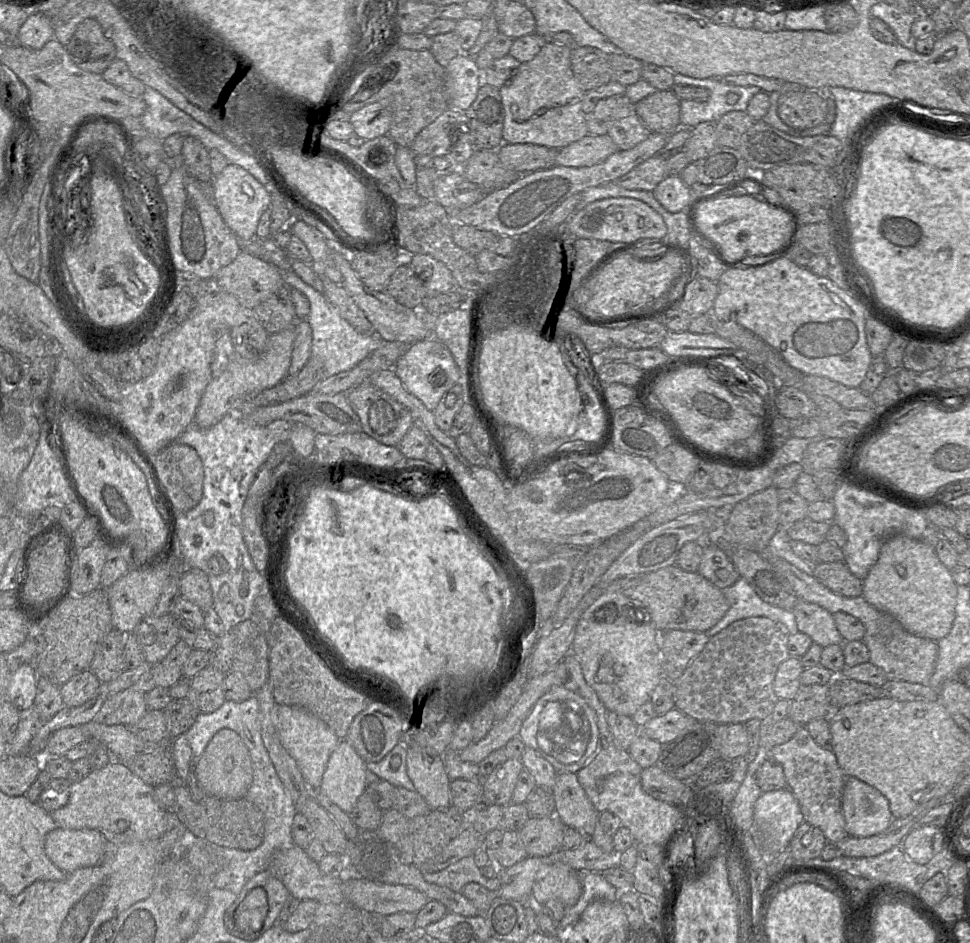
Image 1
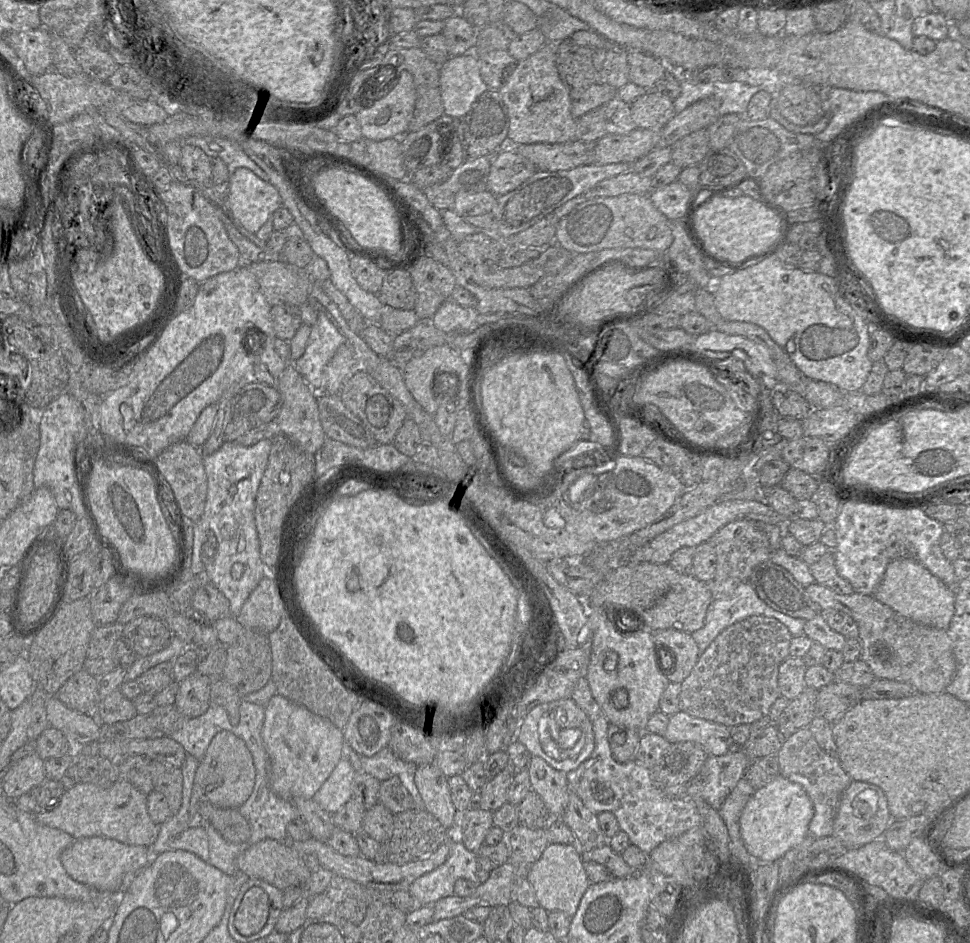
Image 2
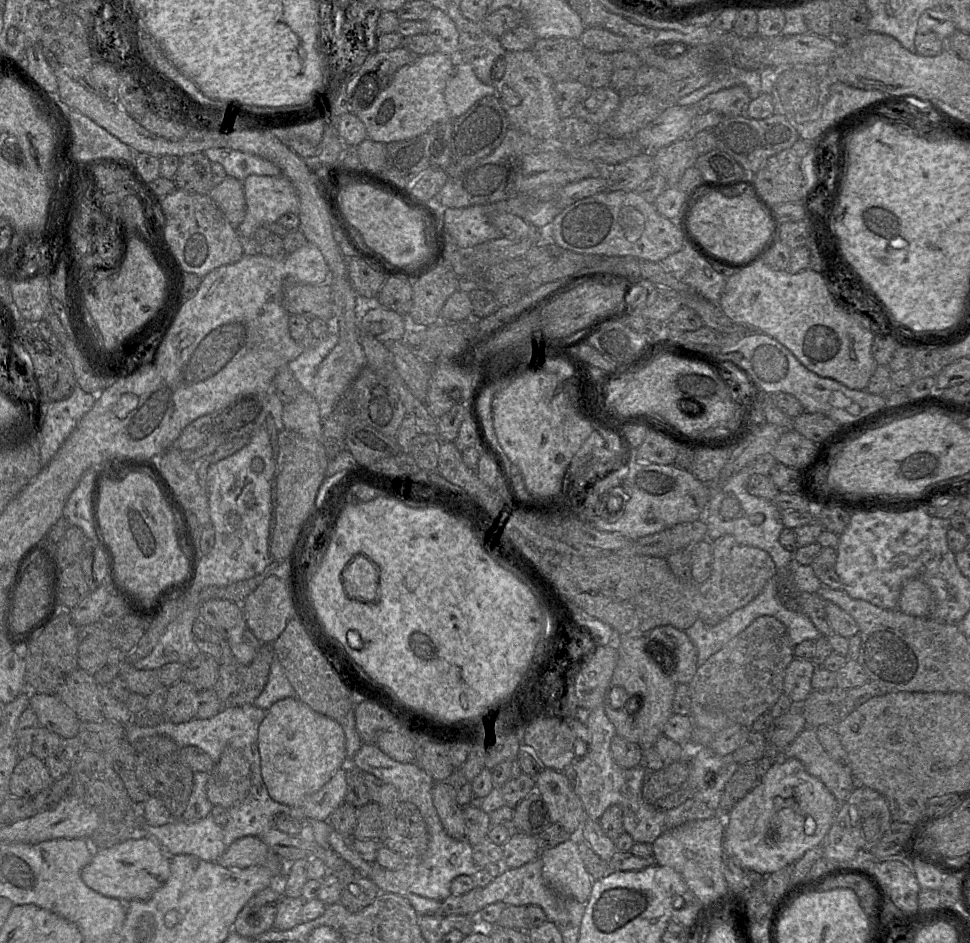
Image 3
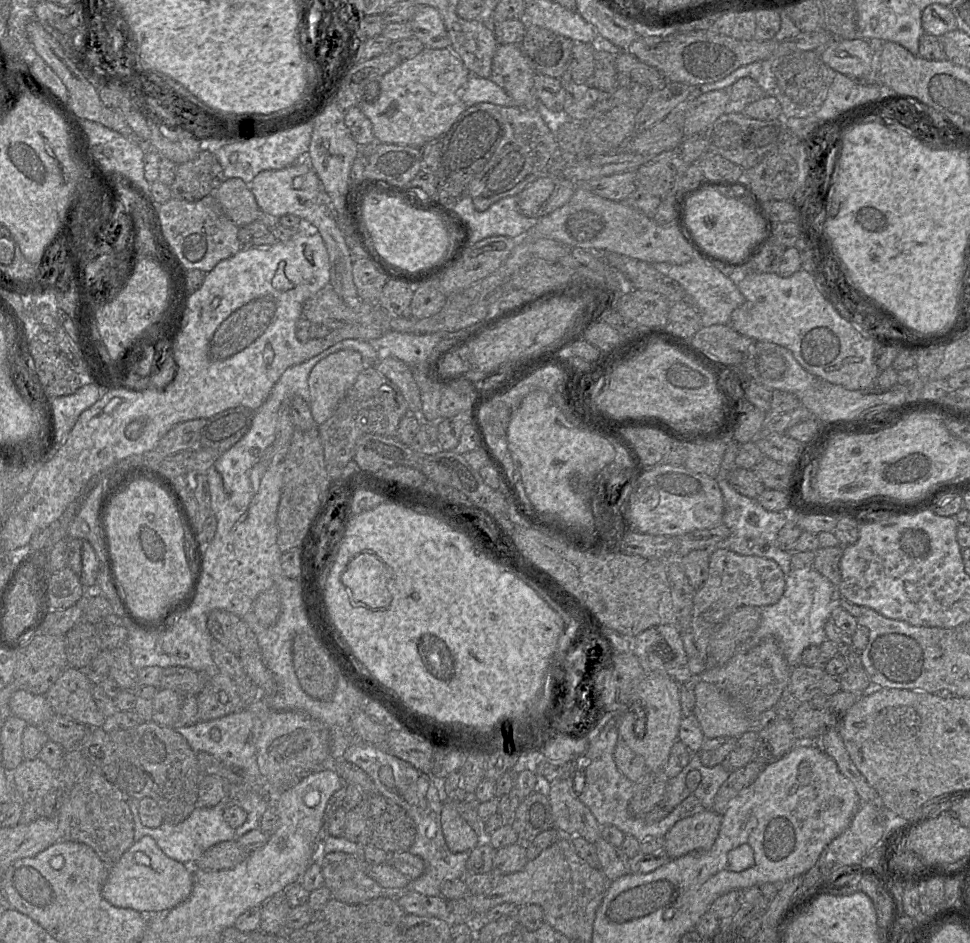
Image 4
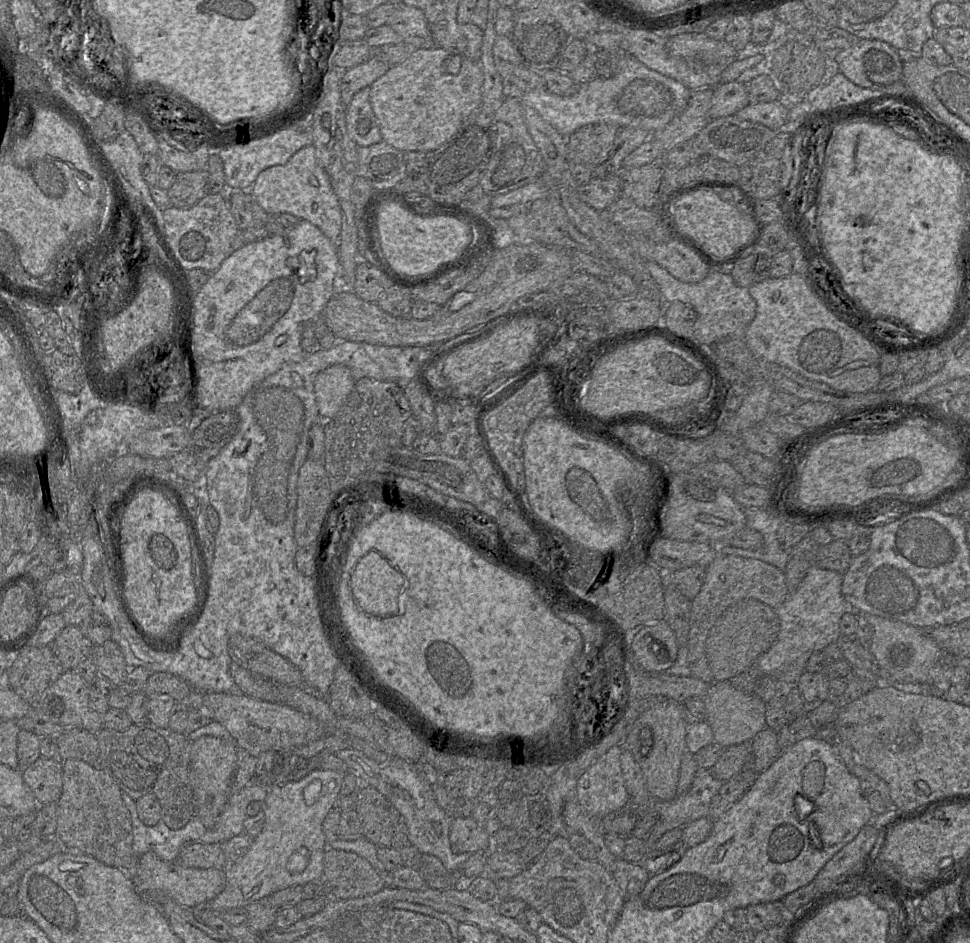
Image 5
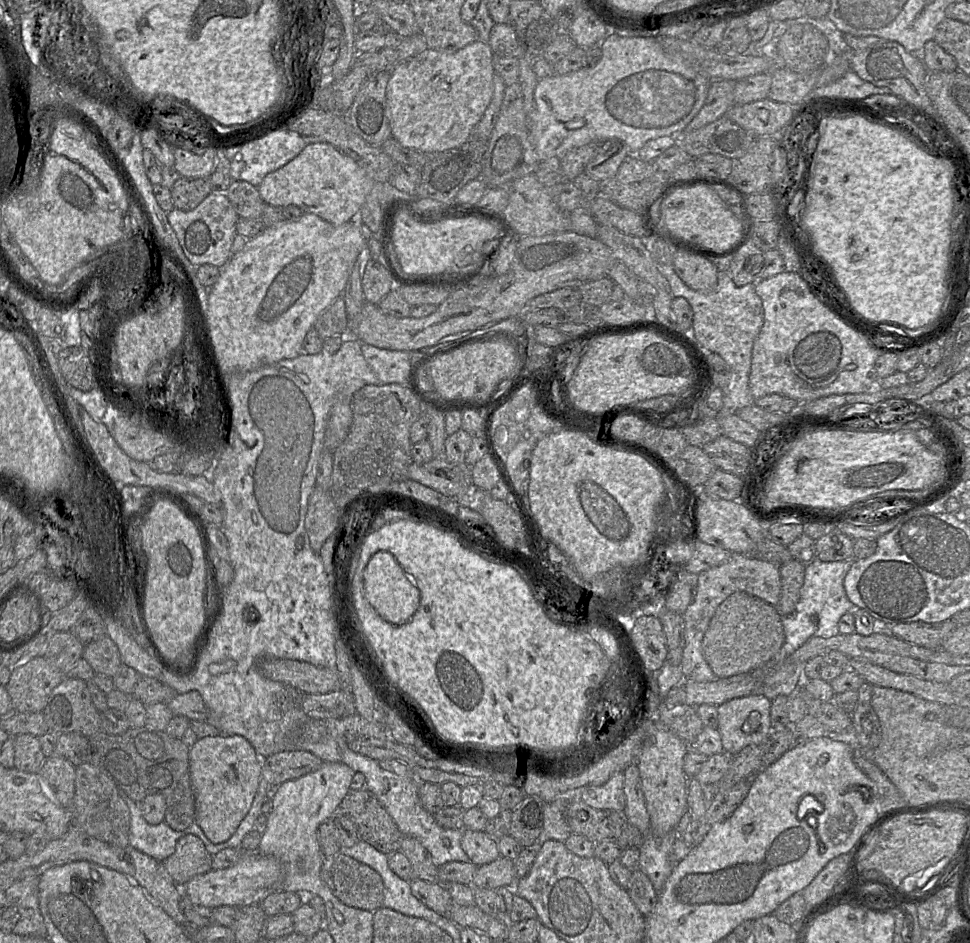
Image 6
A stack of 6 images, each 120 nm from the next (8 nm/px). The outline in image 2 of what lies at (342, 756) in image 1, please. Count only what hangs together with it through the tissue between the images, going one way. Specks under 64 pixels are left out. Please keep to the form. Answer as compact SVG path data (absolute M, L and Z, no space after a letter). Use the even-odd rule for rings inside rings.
M342 757L313 800L330 815L352 799L352 783L356 770L347 757Z

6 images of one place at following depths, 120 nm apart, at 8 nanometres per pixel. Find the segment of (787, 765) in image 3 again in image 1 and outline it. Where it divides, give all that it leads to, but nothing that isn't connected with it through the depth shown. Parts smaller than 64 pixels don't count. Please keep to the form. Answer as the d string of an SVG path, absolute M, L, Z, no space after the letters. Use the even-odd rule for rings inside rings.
M788 789L762 792L754 805L751 835L766 856L782 852L804 822L799 803Z

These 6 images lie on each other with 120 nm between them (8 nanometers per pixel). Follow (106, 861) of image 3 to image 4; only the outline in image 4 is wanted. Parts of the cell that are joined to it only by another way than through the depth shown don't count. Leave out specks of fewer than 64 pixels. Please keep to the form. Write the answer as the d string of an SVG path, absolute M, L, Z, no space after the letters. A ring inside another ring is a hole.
M145 836L134 842L121 858L109 867L109 874L102 887L102 896L116 907L131 908L148 917L170 910L191 894L193 867L169 858L154 839Z

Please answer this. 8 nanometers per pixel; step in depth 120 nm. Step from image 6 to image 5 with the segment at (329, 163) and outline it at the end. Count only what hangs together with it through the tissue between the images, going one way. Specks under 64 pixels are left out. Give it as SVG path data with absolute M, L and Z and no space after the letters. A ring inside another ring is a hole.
M307 145L298 150L286 164L263 170L250 187L250 193L268 215L289 213L318 227L327 238L337 244L338 253L338 239L342 225L341 208L338 198L333 191L330 178L320 165L313 145Z

